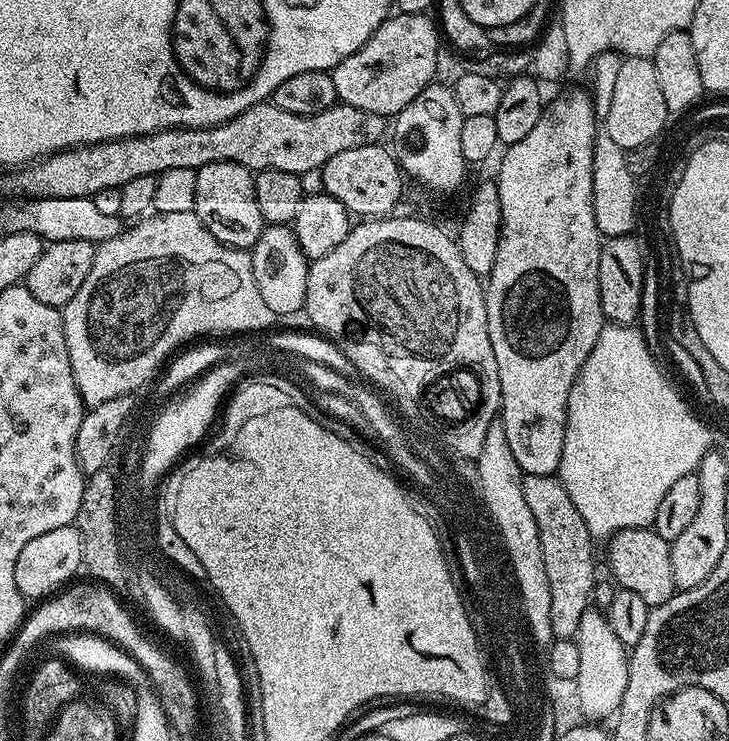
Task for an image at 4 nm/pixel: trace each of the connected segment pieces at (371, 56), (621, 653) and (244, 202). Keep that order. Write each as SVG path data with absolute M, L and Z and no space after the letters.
M428 14L389 15L374 34L354 54L350 54L330 75L339 103L358 106L385 118L395 117L411 100L418 98L426 85L433 83L436 63L440 60L442 36Z
M588 607L578 622L578 630L574 637L580 650L580 670L574 681L578 706L585 719L602 722L611 719L621 706L622 697L629 681L628 650L618 641L618 636L610 627L607 617L595 607Z
M210 162L197 168L196 176L194 208L202 226L228 248L251 250L266 227L254 194L254 173L238 162Z

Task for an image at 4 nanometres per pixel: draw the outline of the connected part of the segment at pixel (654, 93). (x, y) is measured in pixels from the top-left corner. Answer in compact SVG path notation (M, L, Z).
M630 56L622 59L622 70L614 85L614 99L610 101L610 110L603 113L602 128L617 146L625 150L636 149L650 142L665 131L664 123L670 120L666 110L666 101L658 86L658 73L647 56Z

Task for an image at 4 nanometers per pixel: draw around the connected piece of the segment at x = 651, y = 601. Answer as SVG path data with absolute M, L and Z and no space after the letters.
M627 528L615 532L607 541L608 568L612 571L611 579L619 587L634 590L646 602L649 609L658 607L675 596L678 589L674 582L674 566L670 566L672 545L663 540L652 528Z

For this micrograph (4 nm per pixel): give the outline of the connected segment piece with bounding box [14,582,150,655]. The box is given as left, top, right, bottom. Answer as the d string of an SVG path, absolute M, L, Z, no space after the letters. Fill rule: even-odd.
M96 582L88 583L92 584L73 583L71 586L65 587L59 594L45 599L39 605L41 608L33 616L31 613L25 619L20 628L24 636L17 631L14 639L17 640L20 647L28 644L28 640L32 640L32 636L39 636L44 640L63 633L96 633L97 636L103 636L113 643L116 643L117 640L124 640L124 644L128 644L128 649L132 648L129 655L132 655L133 652L144 652L145 646L150 642L149 637L143 636L136 629L135 622L128 617L127 610L116 601L115 594L99 588Z

